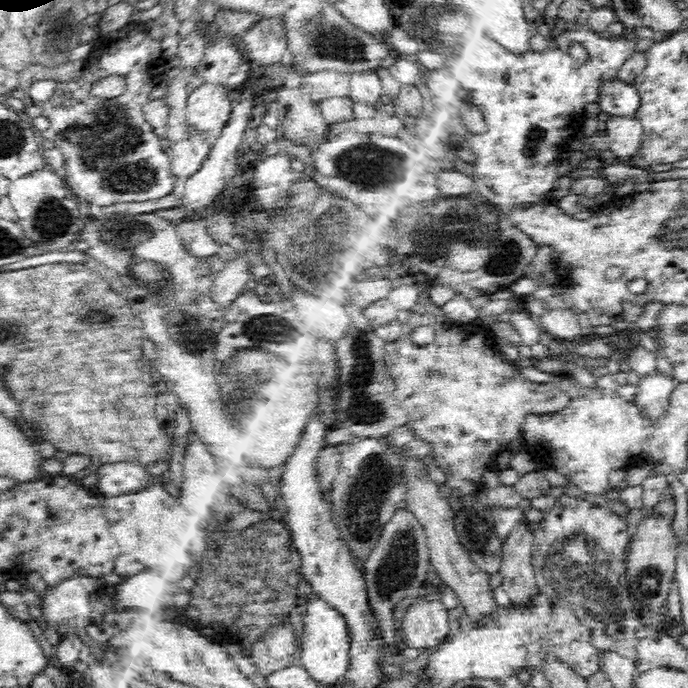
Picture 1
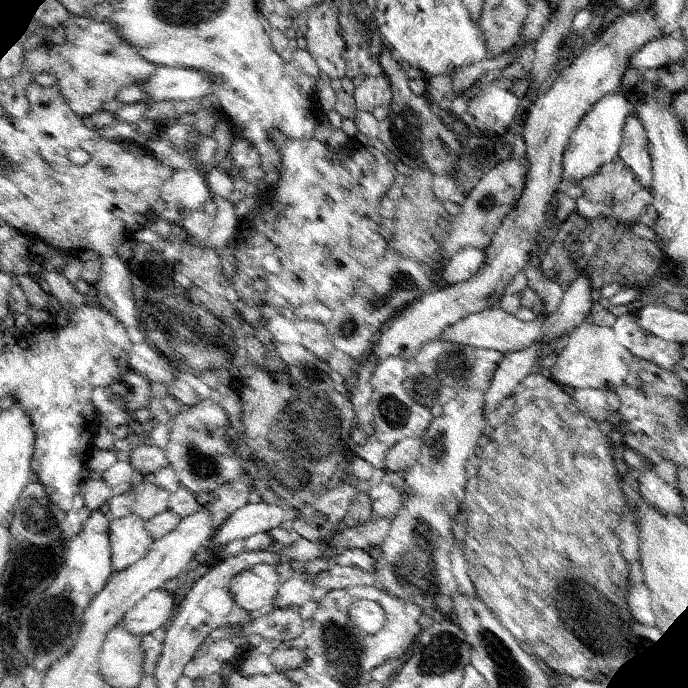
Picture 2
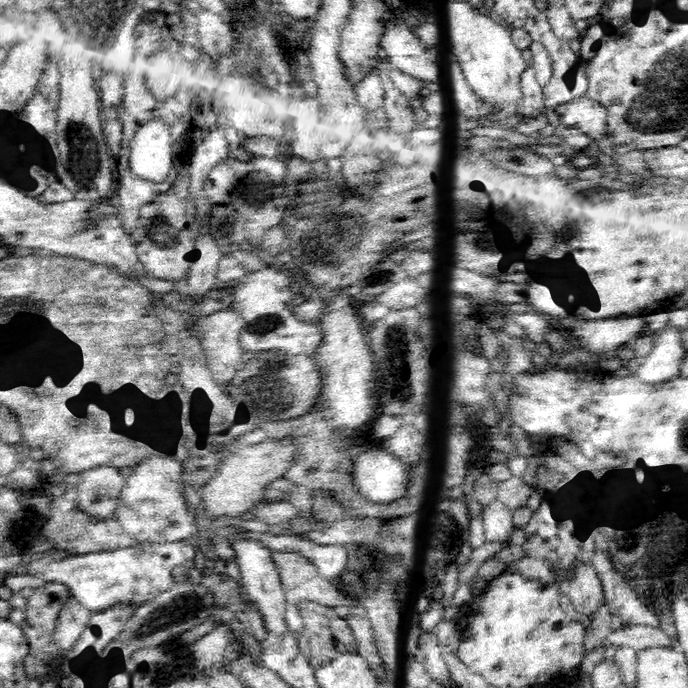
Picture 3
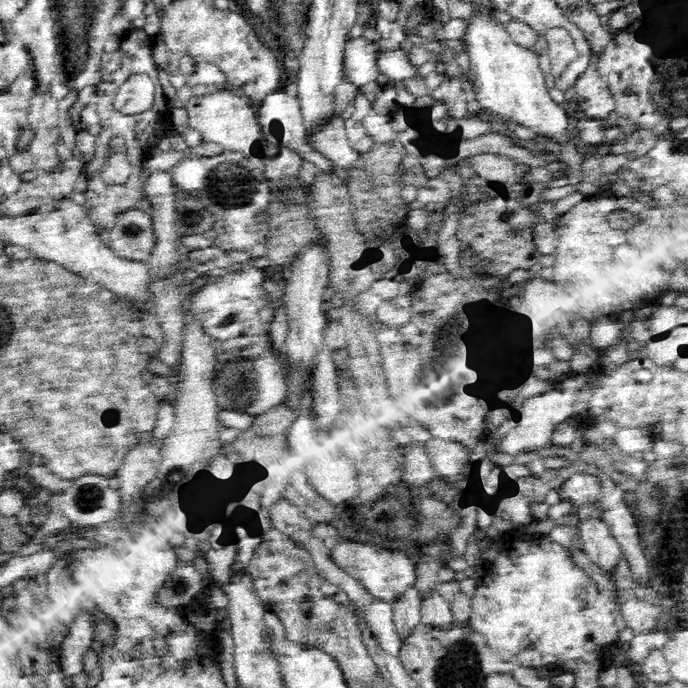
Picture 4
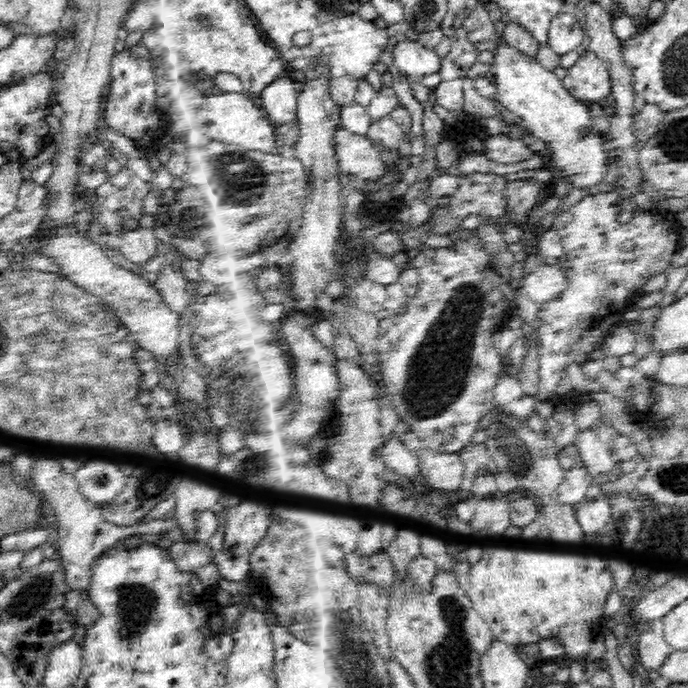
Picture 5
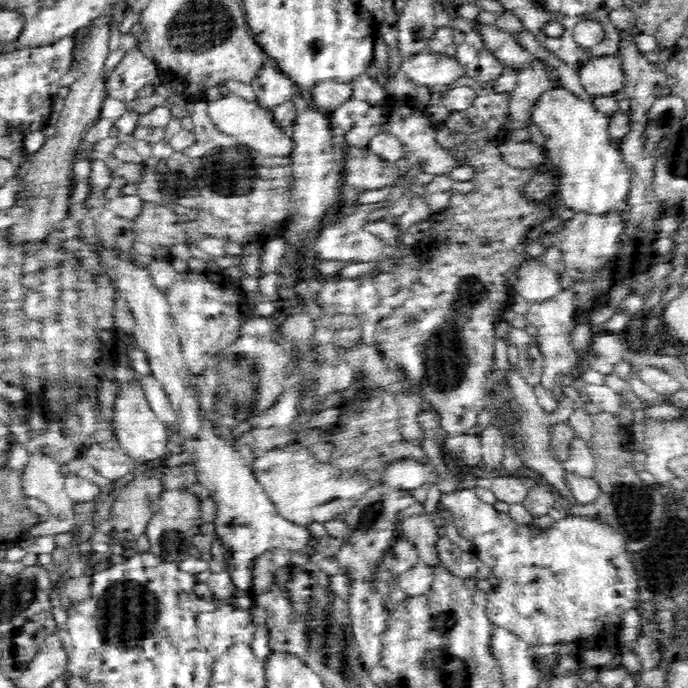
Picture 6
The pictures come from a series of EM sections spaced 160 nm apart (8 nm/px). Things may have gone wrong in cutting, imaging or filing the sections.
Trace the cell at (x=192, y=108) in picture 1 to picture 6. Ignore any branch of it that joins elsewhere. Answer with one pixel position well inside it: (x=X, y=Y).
(x=251, y=124)

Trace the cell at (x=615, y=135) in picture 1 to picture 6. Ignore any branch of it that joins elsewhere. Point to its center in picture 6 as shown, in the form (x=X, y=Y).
(x=602, y=76)

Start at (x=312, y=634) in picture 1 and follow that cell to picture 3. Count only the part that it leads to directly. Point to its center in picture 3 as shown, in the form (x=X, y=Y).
(x=350, y=687)

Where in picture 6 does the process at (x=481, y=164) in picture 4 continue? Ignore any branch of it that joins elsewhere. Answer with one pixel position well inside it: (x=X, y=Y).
(x=519, y=155)

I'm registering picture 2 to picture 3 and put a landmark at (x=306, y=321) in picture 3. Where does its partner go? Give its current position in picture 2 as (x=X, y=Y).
(x=376, y=398)

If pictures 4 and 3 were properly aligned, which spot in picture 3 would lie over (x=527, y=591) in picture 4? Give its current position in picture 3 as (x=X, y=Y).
(x=508, y=612)

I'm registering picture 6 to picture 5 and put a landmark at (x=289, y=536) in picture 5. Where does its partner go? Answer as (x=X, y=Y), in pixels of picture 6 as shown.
(x=274, y=554)

